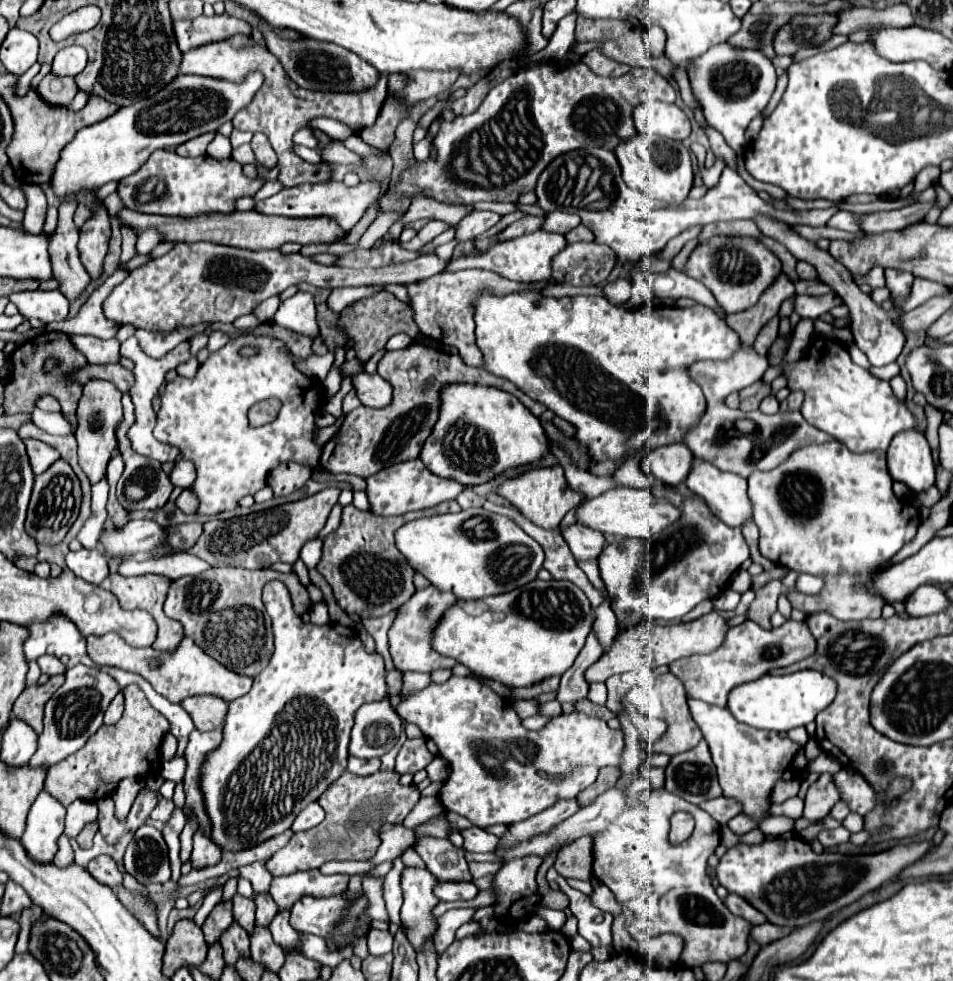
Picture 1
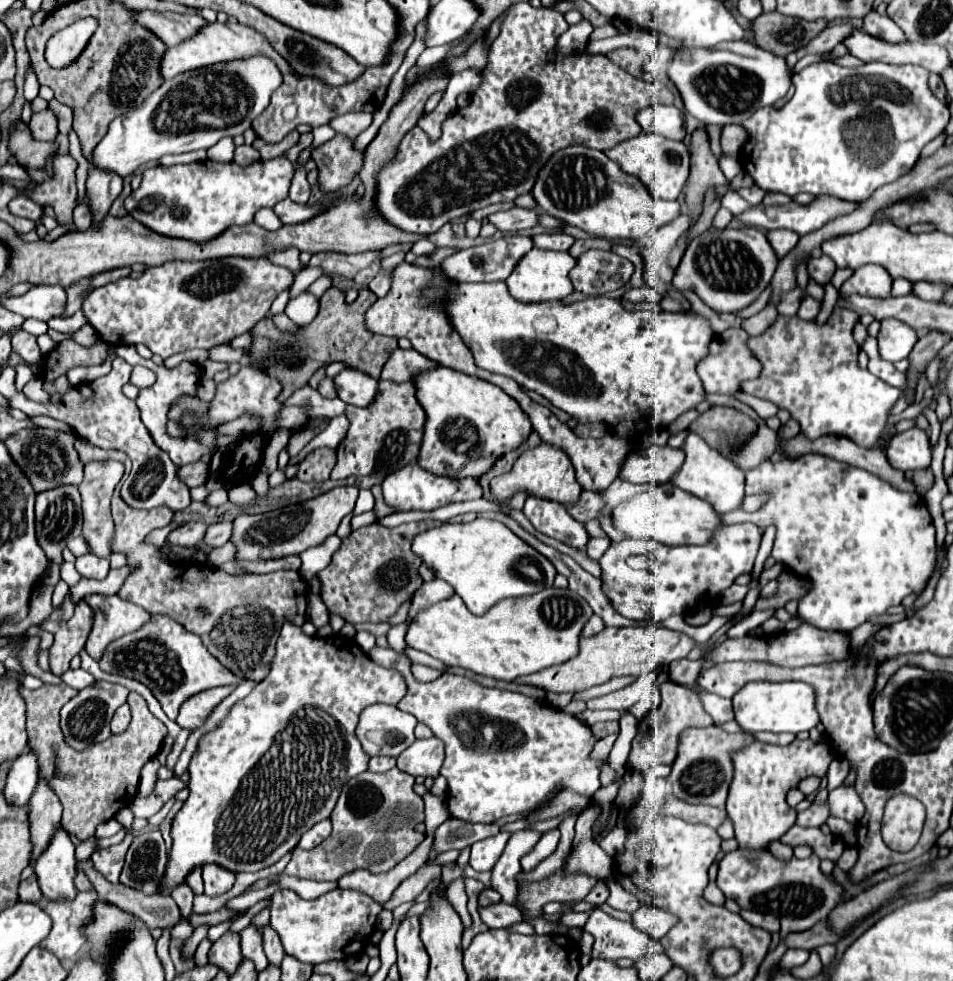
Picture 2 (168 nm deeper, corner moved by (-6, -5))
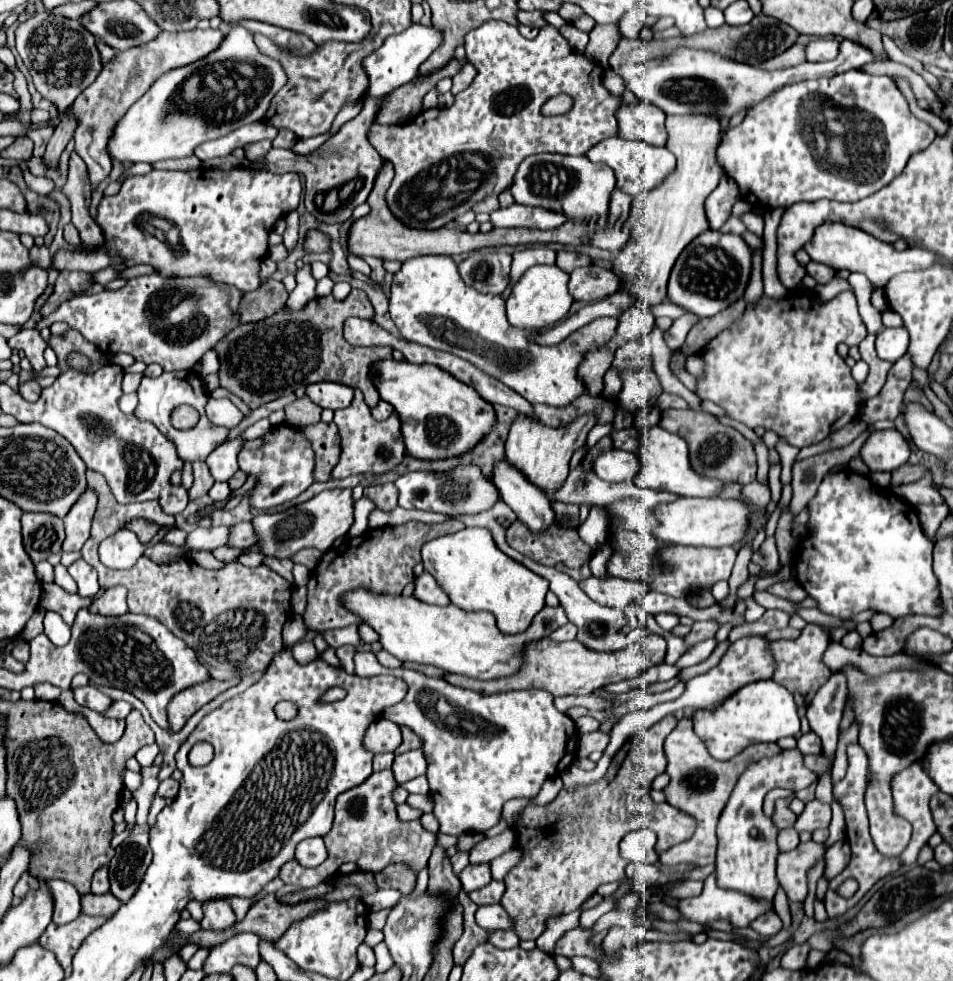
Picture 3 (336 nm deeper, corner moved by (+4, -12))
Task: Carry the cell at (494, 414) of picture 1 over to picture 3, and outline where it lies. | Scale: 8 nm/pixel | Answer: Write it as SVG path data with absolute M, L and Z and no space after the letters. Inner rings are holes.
M382 360L374 366L372 382L380 392L380 398L390 402L400 414L406 454L418 460L444 460L460 458L470 452L484 434L496 426L494 406L484 402L472 386L464 386L438 366L410 364L406 360Z

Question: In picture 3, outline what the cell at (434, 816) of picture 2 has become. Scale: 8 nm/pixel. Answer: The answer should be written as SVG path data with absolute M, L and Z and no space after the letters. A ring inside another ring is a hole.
M407 803L397 805L396 810L398 812L398 817L402 821L419 819L423 814L421 811L410 807Z

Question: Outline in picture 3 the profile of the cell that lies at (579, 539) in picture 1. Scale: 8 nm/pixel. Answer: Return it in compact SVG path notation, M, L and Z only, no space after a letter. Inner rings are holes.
M506 462L494 466L492 482L496 484L502 500L530 532L544 532L556 524L550 498L530 482L524 482L524 478L520 478L520 474L516 474L516 470Z

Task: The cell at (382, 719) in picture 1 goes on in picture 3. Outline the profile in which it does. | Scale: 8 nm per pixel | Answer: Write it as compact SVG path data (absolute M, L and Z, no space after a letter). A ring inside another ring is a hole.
M378 718L374 720L364 738L362 738L362 746L372 752L372 754L384 754L384 752L394 752L402 742L402 732L400 726L386 720L386 718Z

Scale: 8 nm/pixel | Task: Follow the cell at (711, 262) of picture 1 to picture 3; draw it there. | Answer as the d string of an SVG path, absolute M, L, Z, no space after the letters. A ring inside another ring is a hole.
M706 230L696 236L676 260L668 282L668 300L700 318L716 316L744 296L750 272L752 248L744 242L742 236Z

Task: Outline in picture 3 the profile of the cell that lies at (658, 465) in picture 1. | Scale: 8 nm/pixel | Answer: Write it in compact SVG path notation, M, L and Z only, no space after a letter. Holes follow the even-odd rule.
M610 450L594 462L594 474L606 482L632 482L642 470L640 458L632 452Z

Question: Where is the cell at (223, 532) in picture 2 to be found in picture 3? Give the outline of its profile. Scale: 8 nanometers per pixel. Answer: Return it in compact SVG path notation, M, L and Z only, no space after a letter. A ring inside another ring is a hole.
M240 522L236 526L230 526L230 534L228 534L228 546L230 548L242 550L242 548L254 546L254 542L256 542L256 536L254 536L250 522Z

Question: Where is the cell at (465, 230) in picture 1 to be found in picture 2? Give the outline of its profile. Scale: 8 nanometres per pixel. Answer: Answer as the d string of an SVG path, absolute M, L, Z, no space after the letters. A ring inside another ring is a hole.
M512 207L508 211L498 211L490 215L488 219L498 227L502 233L516 233L520 229L536 227L538 225L538 215L540 211L536 207L532 209L522 209L522 207Z

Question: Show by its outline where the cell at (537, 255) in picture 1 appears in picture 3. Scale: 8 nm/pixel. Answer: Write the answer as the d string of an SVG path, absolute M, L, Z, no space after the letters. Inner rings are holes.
M538 264L528 268L520 280L512 286L512 292L506 300L506 314L508 314L508 322L512 326L520 326L520 328L538 328L544 330L552 324L556 324L560 318L564 318L570 310L570 304L574 302L574 298L568 292L568 274L558 268L556 264L548 266L548 264Z

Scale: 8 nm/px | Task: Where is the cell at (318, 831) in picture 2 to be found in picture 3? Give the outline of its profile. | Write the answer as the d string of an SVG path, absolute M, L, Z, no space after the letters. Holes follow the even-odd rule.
M320 836L316 838L308 838L304 842L300 842L300 846L296 846L296 860L302 866L318 866L326 860L326 846L324 840Z

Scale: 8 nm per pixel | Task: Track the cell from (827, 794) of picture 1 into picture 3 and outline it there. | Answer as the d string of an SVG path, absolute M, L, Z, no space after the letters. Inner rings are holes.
M796 828L780 830L780 834L778 834L778 848L780 850L792 850L792 848L798 846L798 842L800 842L800 838L798 838L798 830Z

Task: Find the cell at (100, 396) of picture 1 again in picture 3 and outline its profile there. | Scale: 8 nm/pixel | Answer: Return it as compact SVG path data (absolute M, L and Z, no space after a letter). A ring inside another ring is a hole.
M86 488L84 494L76 500L76 504L70 508L70 512L64 516L66 524L66 540L62 550L74 550L80 552L84 542L90 538L90 526L92 526L92 516L98 506L98 494L94 488Z

